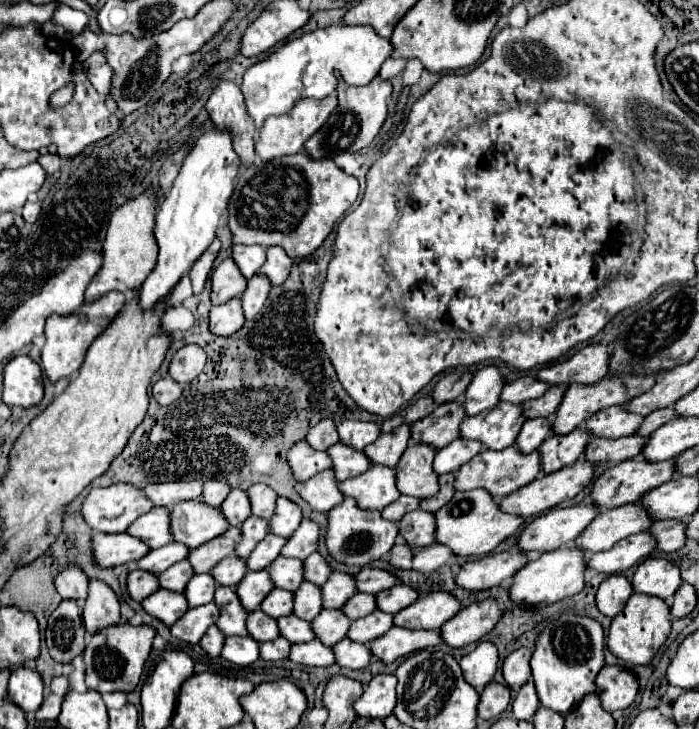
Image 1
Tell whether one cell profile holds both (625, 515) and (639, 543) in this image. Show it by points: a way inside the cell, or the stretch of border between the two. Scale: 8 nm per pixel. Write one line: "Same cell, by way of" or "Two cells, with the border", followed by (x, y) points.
Two cells, with the border (589, 556), (599, 551), (612, 549), (625, 537), (649, 530)

